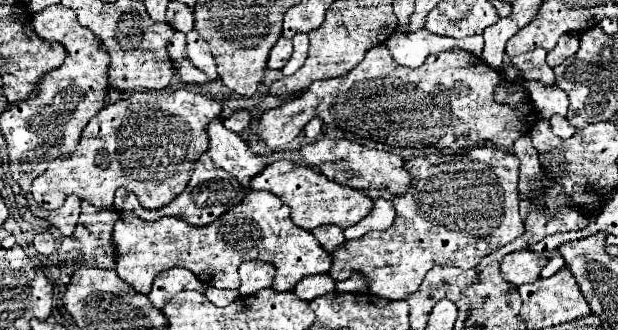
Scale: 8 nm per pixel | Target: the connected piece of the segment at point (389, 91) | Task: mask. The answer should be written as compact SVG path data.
M381 44L371 48L363 62L345 76L313 82L291 102L267 110L257 120L257 136L269 150L279 150L287 146L313 116L319 116L331 126L389 146L493 146L511 150L519 136L529 134L539 114L535 114L529 96L523 100L523 106L501 106L495 102L495 88L501 84L503 78L495 68L461 48L431 54L419 68L407 68L397 64Z

